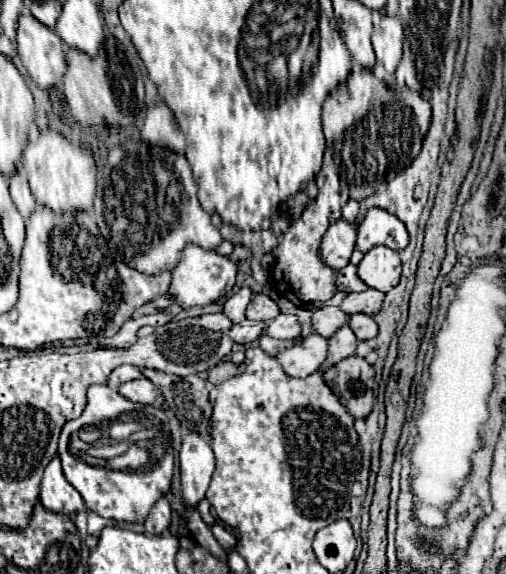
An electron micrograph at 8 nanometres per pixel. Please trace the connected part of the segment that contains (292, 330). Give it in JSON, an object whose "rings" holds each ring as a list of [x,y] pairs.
{"rings":[[[279,314],[275,320],[271,320],[267,324],[267,334],[271,338],[279,338],[279,340],[293,340],[301,334],[301,324],[295,316]]]}

